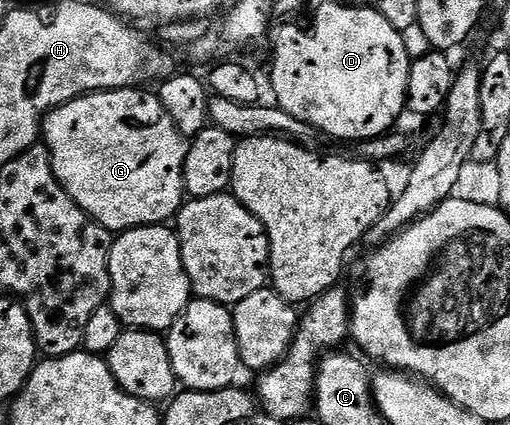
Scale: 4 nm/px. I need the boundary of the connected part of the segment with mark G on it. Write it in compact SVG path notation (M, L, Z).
M133 86L90 92L58 106L44 119L42 143L50 154L57 182L88 216L93 216L113 234L129 232L132 228L167 225L186 203L184 163L189 141L164 109L159 95L144 90Z

